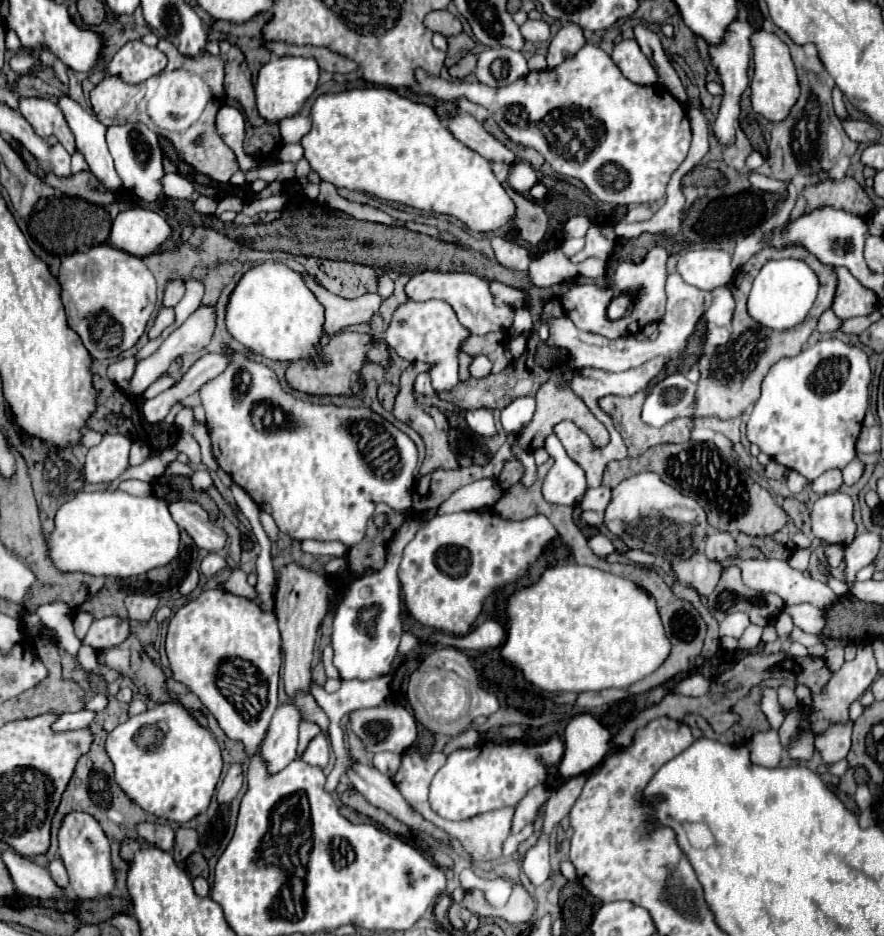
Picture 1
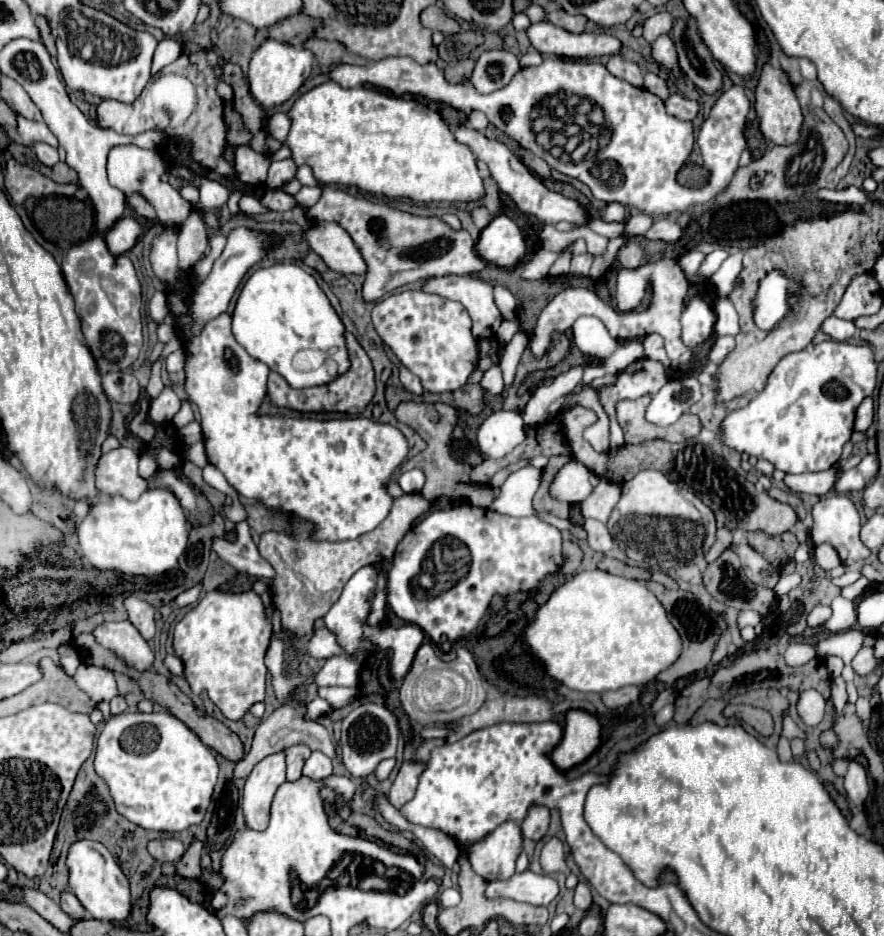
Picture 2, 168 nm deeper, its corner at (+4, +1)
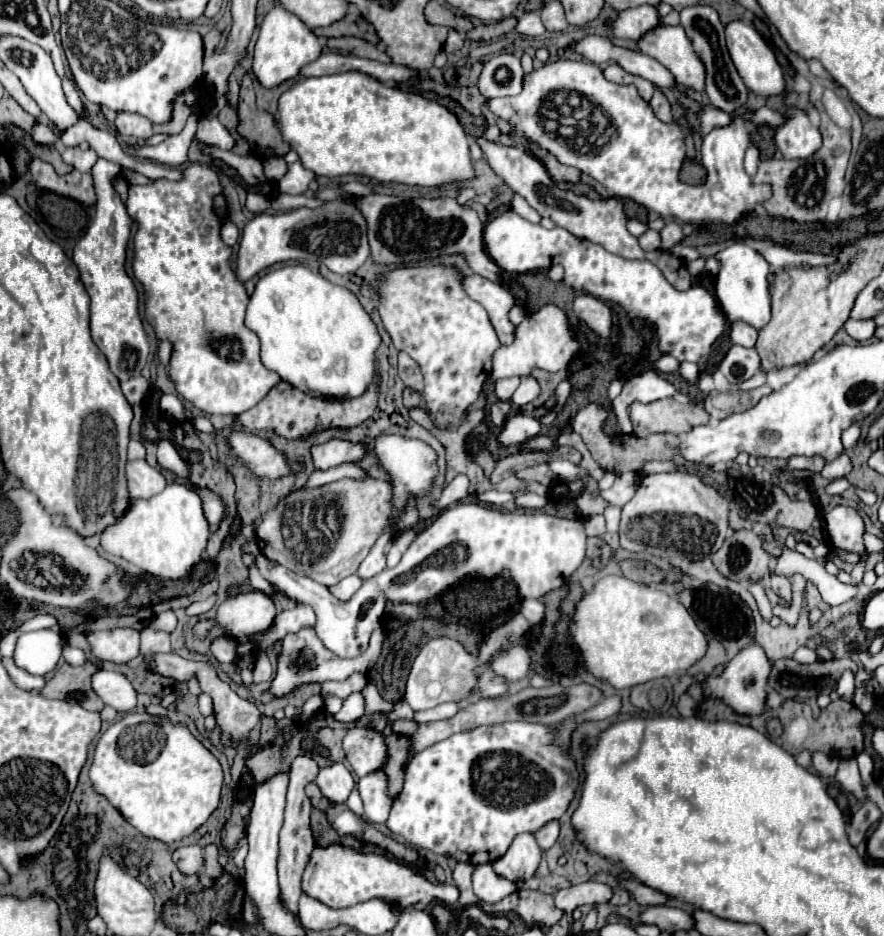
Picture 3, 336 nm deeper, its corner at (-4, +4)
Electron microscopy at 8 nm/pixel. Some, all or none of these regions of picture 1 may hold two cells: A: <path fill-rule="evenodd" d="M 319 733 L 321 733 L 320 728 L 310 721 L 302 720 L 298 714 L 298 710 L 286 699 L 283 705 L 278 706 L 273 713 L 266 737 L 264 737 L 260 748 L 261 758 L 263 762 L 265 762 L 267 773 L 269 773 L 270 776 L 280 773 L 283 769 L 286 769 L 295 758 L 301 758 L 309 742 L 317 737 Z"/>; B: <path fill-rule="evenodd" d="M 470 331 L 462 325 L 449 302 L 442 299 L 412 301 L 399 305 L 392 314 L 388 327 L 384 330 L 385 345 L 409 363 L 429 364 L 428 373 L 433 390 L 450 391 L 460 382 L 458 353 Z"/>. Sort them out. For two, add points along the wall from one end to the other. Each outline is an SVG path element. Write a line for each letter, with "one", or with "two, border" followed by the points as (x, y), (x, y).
A: two, border (302, 720), (299, 723), (297, 732), (297, 757)
B: one

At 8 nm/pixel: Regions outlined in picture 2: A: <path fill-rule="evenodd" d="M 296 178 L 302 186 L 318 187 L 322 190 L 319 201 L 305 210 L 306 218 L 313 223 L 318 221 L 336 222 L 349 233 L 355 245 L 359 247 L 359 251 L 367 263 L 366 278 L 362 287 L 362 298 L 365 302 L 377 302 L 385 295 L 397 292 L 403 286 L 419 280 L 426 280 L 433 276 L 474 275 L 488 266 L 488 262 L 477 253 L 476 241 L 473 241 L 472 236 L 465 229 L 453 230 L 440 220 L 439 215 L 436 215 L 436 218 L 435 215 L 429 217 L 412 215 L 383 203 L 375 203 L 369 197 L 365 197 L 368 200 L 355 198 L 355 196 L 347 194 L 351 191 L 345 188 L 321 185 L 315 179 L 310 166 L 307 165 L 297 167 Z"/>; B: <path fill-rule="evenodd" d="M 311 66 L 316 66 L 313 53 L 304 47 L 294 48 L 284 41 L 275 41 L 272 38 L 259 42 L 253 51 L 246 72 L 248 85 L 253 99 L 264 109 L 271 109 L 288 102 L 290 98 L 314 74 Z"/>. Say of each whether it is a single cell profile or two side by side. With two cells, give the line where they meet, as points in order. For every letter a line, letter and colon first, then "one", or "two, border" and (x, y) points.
A: one
B: one

